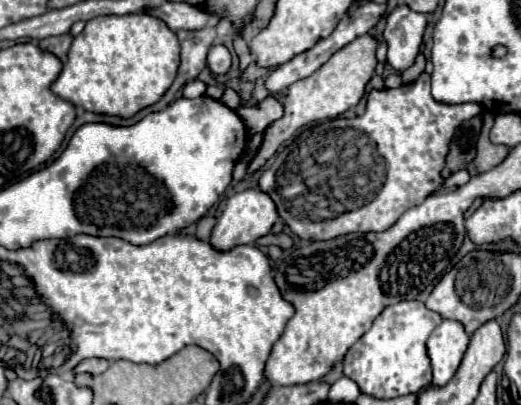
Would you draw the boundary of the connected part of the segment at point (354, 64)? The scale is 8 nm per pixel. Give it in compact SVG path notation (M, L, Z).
M369 34L359 36L353 42L349 42L347 46L343 46L341 50L337 50L329 58L329 62L325 62L317 72L291 84L287 90L287 96L283 100L285 114L279 120L275 120L273 124L269 124L269 128L263 132L263 144L257 150L255 158L249 162L247 172L253 174L255 170L259 170L277 152L277 148L287 138L291 138L293 132L299 130L301 126L315 122L315 120L323 120L323 118L335 118L335 116L347 112L349 108L353 108L363 98L365 84L369 82L369 78L375 72L375 66L377 66L375 50L377 50L377 42Z

